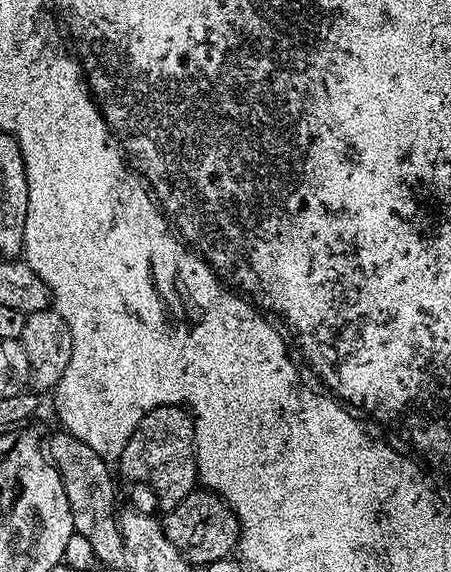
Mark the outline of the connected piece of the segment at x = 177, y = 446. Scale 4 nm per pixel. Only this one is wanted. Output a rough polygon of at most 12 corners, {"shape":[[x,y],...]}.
{"shape":[[154,408],[119,451],[161,511],[198,486],[191,414]]}

